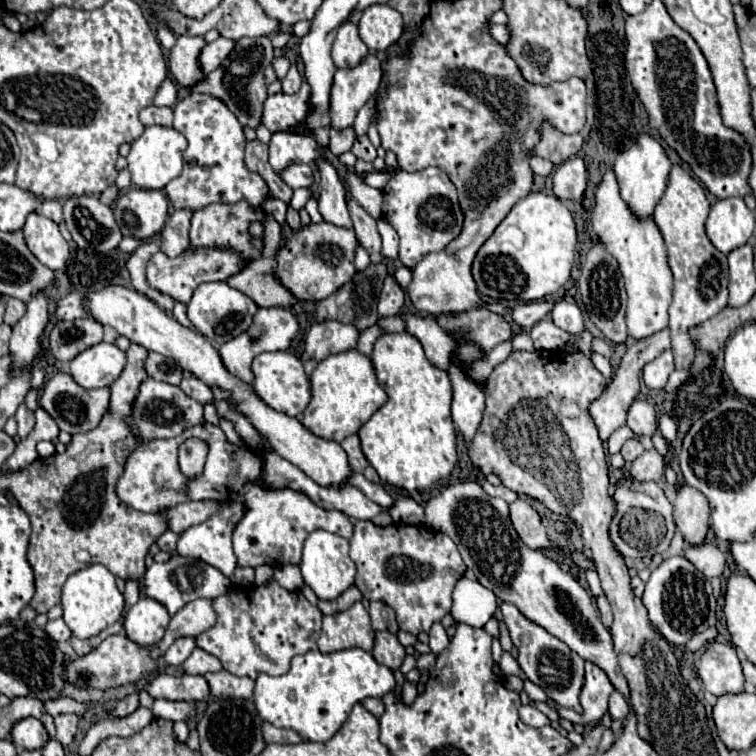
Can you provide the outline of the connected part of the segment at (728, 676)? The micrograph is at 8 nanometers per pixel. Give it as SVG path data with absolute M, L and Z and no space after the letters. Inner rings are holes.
M714 642L702 652L698 676L704 688L714 696L740 694L744 690L744 674L740 660L734 654L732 646L722 642Z

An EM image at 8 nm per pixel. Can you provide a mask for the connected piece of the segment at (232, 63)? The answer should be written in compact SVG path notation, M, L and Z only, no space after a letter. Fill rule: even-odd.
M268 36L258 38L240 38L236 42L236 48L228 54L226 62L210 72L210 76L204 82L198 82L192 90L210 94L218 100L222 100L228 110L238 118L238 122L246 128L256 130L262 124L262 106L266 100L266 84L264 84L264 70L272 64L272 42Z

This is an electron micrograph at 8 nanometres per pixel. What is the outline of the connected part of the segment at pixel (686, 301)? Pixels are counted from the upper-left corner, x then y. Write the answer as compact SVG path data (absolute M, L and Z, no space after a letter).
M672 166L666 192L662 194L654 220L662 230L668 248L668 266L674 274L674 300L670 306L670 338L676 370L688 370L694 362L698 346L690 336L690 330L716 316L728 302L728 262L726 254L718 252L704 232L710 204L706 192L688 172L680 166Z

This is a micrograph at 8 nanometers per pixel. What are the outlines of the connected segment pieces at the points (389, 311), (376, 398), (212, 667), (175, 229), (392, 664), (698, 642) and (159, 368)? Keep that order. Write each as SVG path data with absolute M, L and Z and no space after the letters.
M394 274L386 276L384 286L382 286L382 294L380 294L380 300L378 300L378 316L388 318L388 316L400 314L405 297L405 290L398 284Z
M346 350L324 358L310 376L312 400L304 412L302 424L316 436L342 442L346 436L356 434L360 426L388 400L386 392L376 380L374 366L362 352Z
M196 646L190 654L190 658L186 658L186 662L182 662L182 668L186 674L206 674L206 672L220 672L222 664L216 656L212 656L210 652Z
M176 210L170 214L170 218L162 230L162 236L160 236L160 250L166 256L174 258L190 246L190 240L188 240L190 220L192 220L190 210Z
M382 630L382 632L376 632L372 656L376 658L376 662L388 666L390 670L398 670L406 652L404 652L404 646L398 642L396 634Z
M708 628L700 634L694 634L691 640L686 644L686 647L688 646L688 649L692 652L698 652L704 649L708 643L712 642L716 636L718 636L716 628Z
M148 352L146 372L150 378L160 380L160 382L168 382L174 386L178 386L182 380L182 368L172 358L166 358L158 352Z

